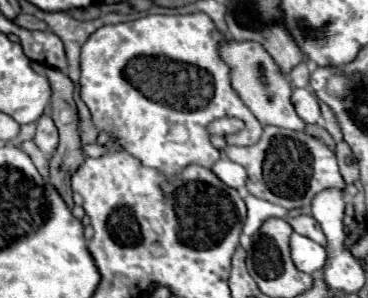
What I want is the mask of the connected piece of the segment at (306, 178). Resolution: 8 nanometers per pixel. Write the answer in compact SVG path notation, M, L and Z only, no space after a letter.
M263 126L263 134L257 144L245 148L225 146L223 152L229 160L241 164L247 170L247 188L253 196L279 204L287 210L311 204L313 196L323 188L335 186L345 192L345 182L339 174L335 152L305 132Z

